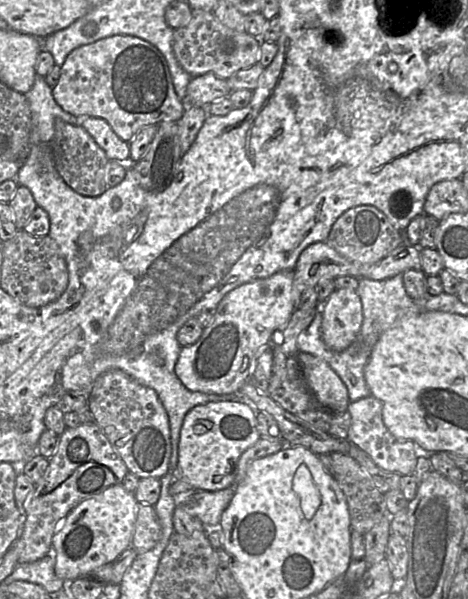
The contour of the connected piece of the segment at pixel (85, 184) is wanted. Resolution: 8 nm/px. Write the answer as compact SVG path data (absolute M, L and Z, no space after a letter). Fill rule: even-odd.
M60 118L56 119L55 134L50 148L57 172L75 192L84 196L97 197L108 189L104 173L109 159L83 127L69 124Z

